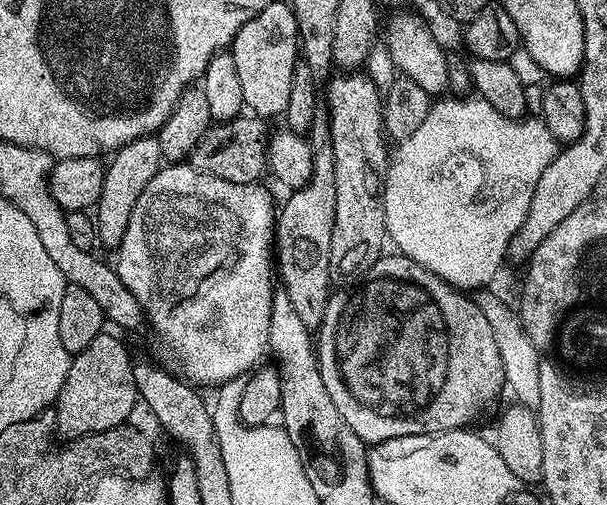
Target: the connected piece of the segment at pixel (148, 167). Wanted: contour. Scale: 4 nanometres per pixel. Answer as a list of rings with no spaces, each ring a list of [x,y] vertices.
[[[148,136],[133,140],[114,151],[109,161],[103,172],[101,196],[93,210],[93,221],[98,241],[102,245],[104,242],[111,248],[117,248],[123,243],[125,228],[129,228],[129,216],[133,216],[133,204],[137,204],[137,196],[145,192],[145,184],[149,184],[149,180],[153,180],[153,176],[157,176],[157,172],[163,169],[165,159],[158,137]]]

